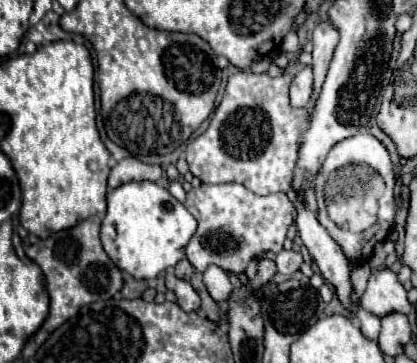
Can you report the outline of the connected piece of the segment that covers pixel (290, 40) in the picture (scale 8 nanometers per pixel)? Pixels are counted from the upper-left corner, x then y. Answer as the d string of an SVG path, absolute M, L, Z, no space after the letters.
M289 31L281 43L281 51L285 53L299 53L299 35L297 31Z

